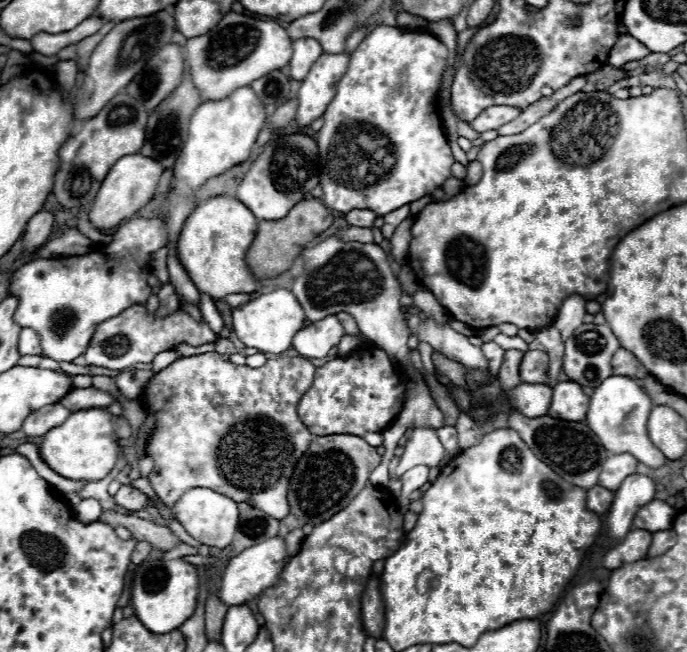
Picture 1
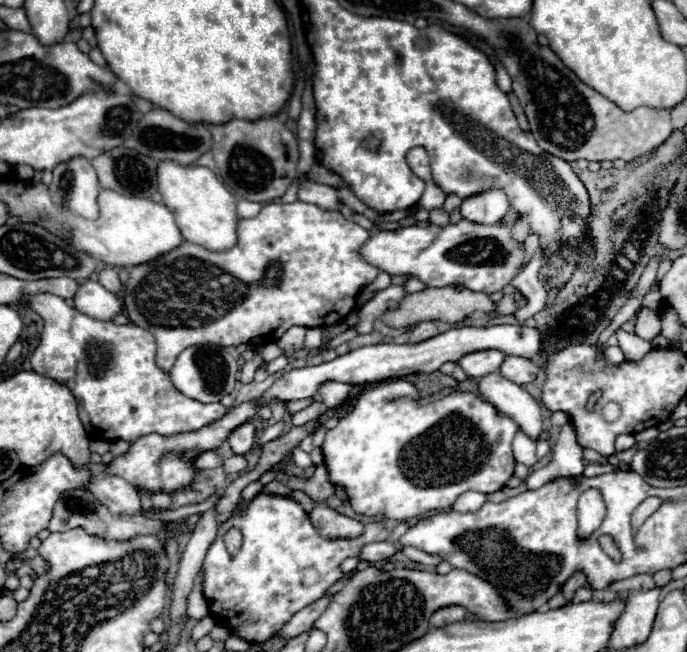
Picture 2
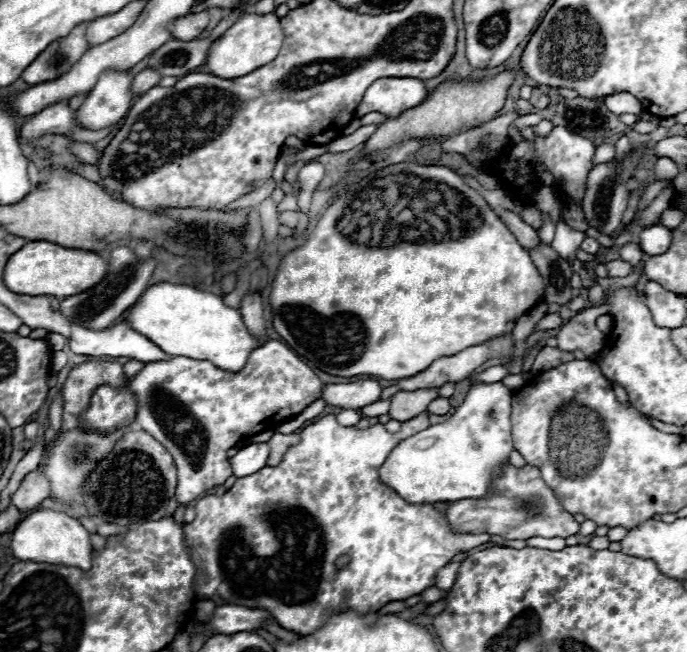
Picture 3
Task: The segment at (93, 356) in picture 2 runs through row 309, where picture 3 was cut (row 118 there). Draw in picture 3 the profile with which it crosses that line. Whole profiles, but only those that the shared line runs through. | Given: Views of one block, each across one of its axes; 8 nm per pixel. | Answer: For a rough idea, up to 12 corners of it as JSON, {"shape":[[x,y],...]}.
{"shape":[[56,104],[26,120],[18,136],[36,142],[46,134],[78,128],[68,104]]}

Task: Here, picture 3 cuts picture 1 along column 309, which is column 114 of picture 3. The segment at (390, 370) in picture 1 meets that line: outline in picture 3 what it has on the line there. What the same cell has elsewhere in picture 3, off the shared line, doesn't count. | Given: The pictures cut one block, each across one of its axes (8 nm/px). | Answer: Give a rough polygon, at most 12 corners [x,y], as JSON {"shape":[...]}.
{"shape":[[96,388],[80,422],[90,432],[114,432],[136,420],[136,396]]}

